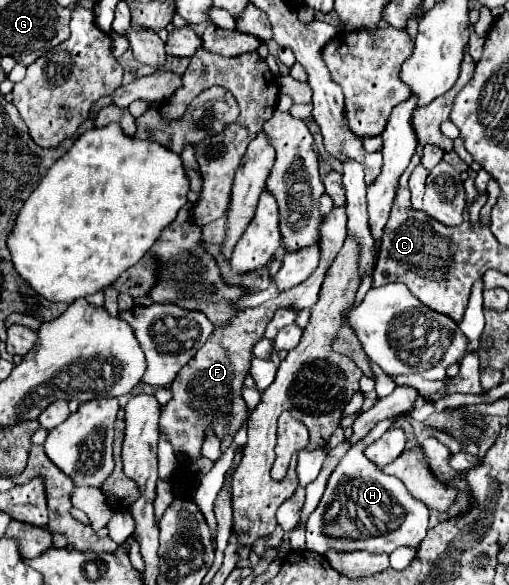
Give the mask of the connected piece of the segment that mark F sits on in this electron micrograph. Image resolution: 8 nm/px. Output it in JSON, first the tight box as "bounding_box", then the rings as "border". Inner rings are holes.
{"bounding_box":[160,208,346,464],"border":[[[334,208],[328,216],[324,228],[322,228],[322,256],[318,268],[298,284],[296,288],[290,288],[288,292],[282,292],[278,298],[264,302],[256,308],[242,310],[226,328],[216,328],[208,342],[196,352],[196,356],[178,372],[176,380],[170,384],[172,400],[162,406],[160,414],[160,434],[168,438],[174,452],[182,462],[192,464],[200,460],[200,444],[204,444],[204,428],[212,428],[216,436],[222,440],[224,436],[236,436],[236,432],[242,428],[242,424],[248,420],[248,406],[242,398],[244,378],[250,372],[250,364],[254,358],[254,346],[260,338],[264,338],[266,324],[272,320],[276,308],[292,306],[296,310],[312,308],[318,300],[318,292],[322,286],[322,280],[340,252],[344,240],[346,240],[346,212],[344,208]]]}

